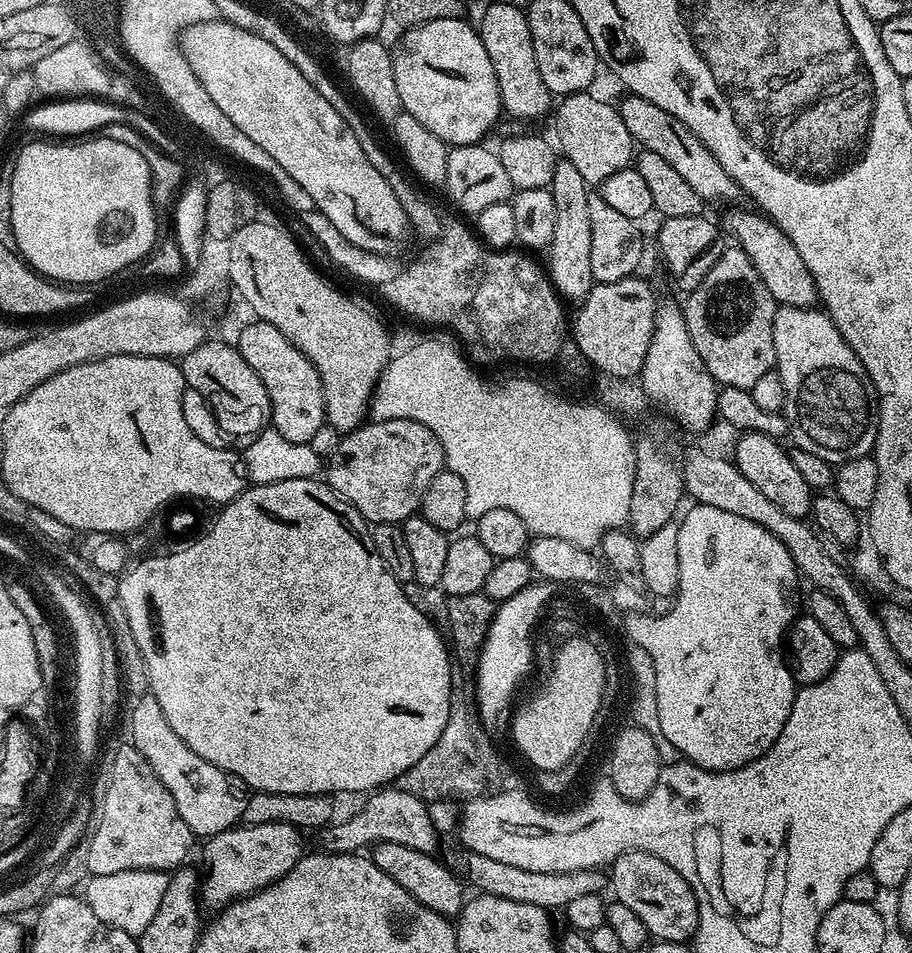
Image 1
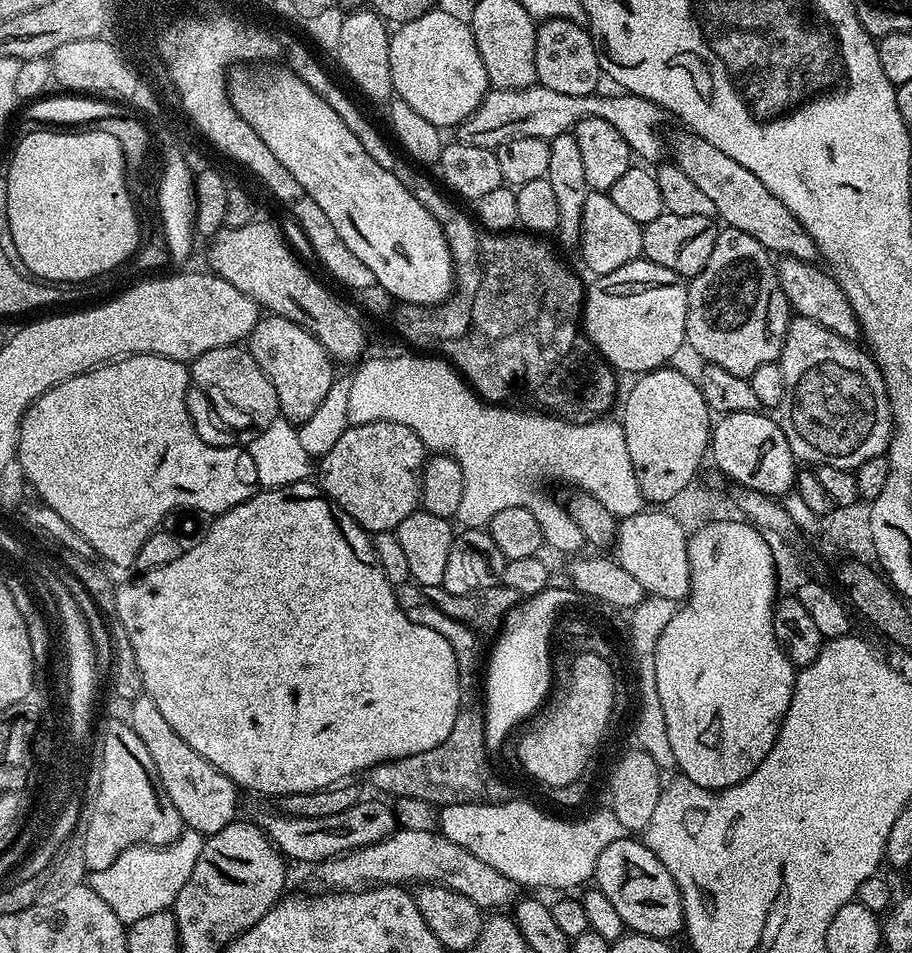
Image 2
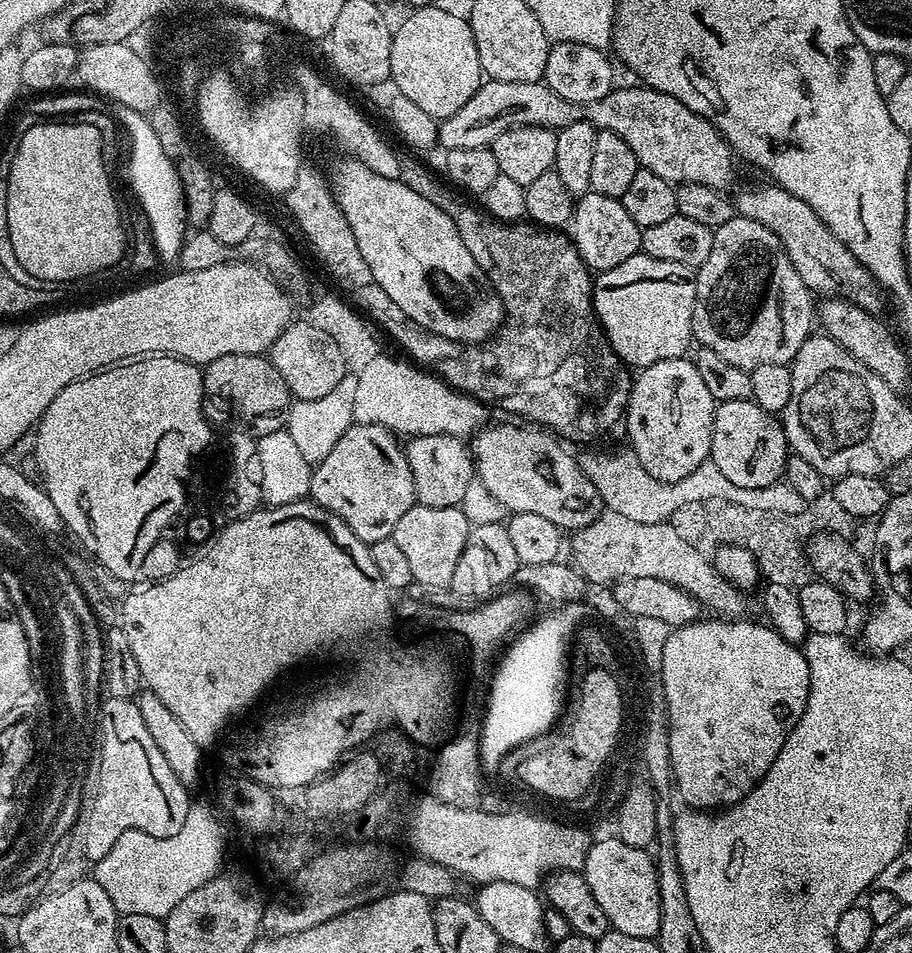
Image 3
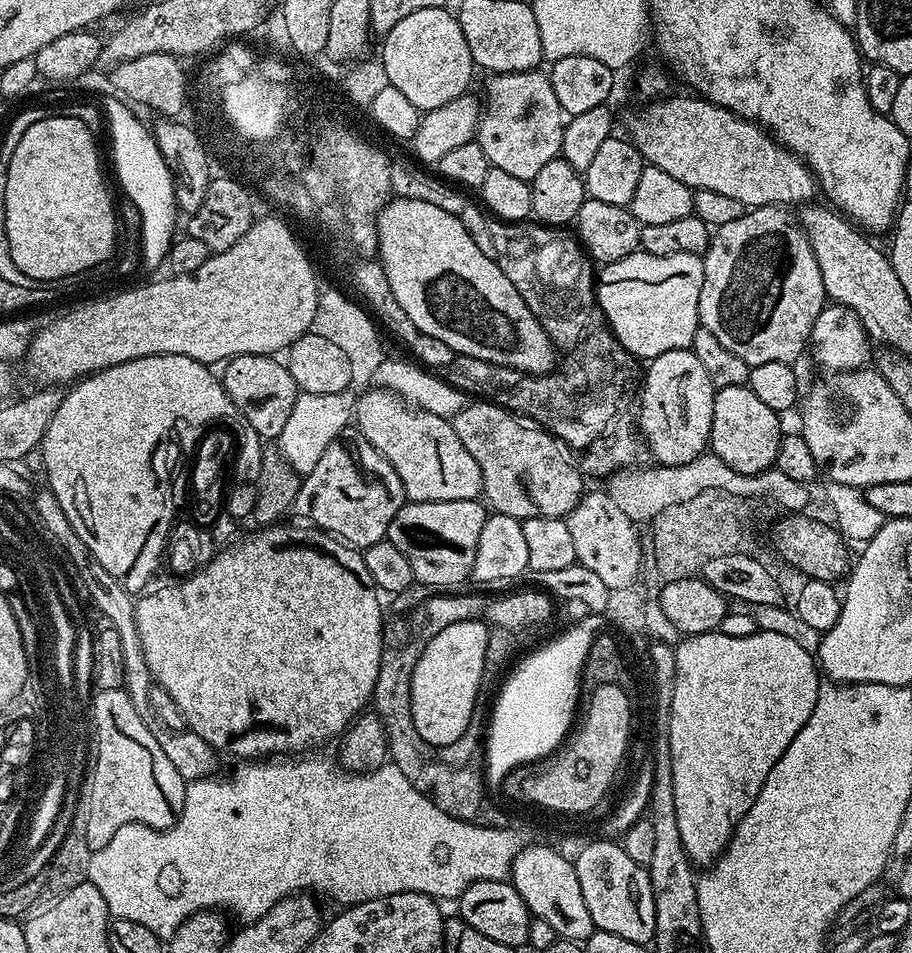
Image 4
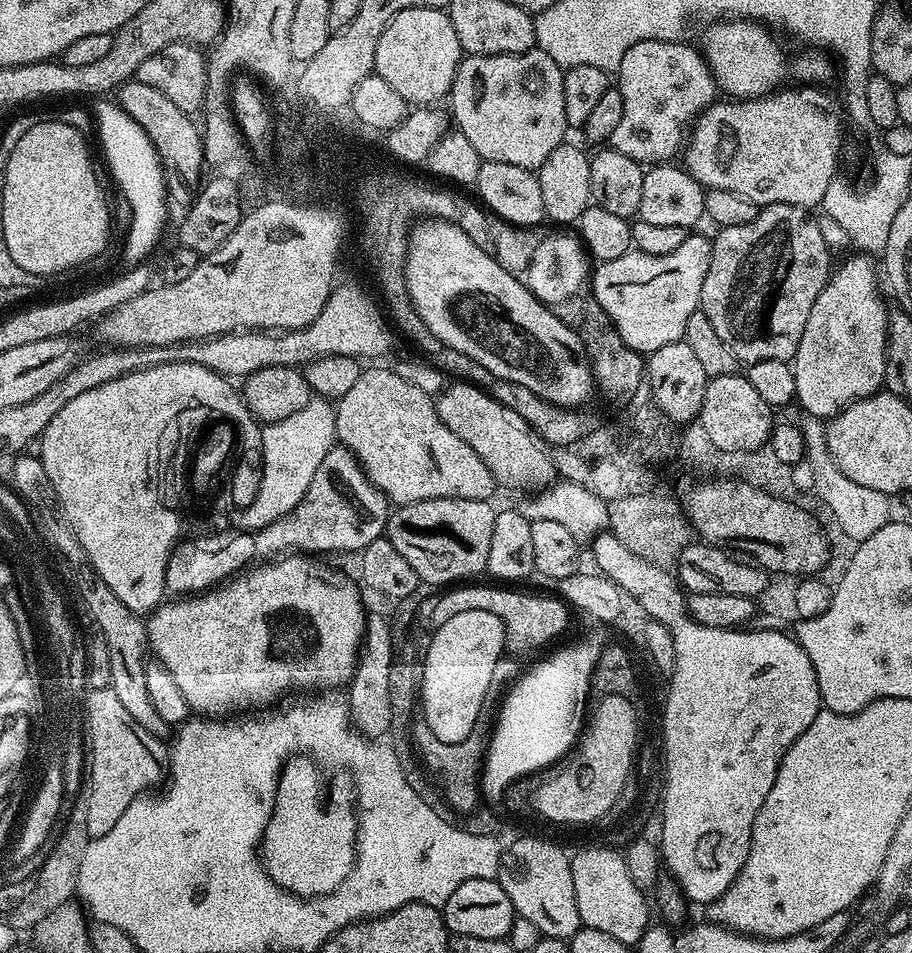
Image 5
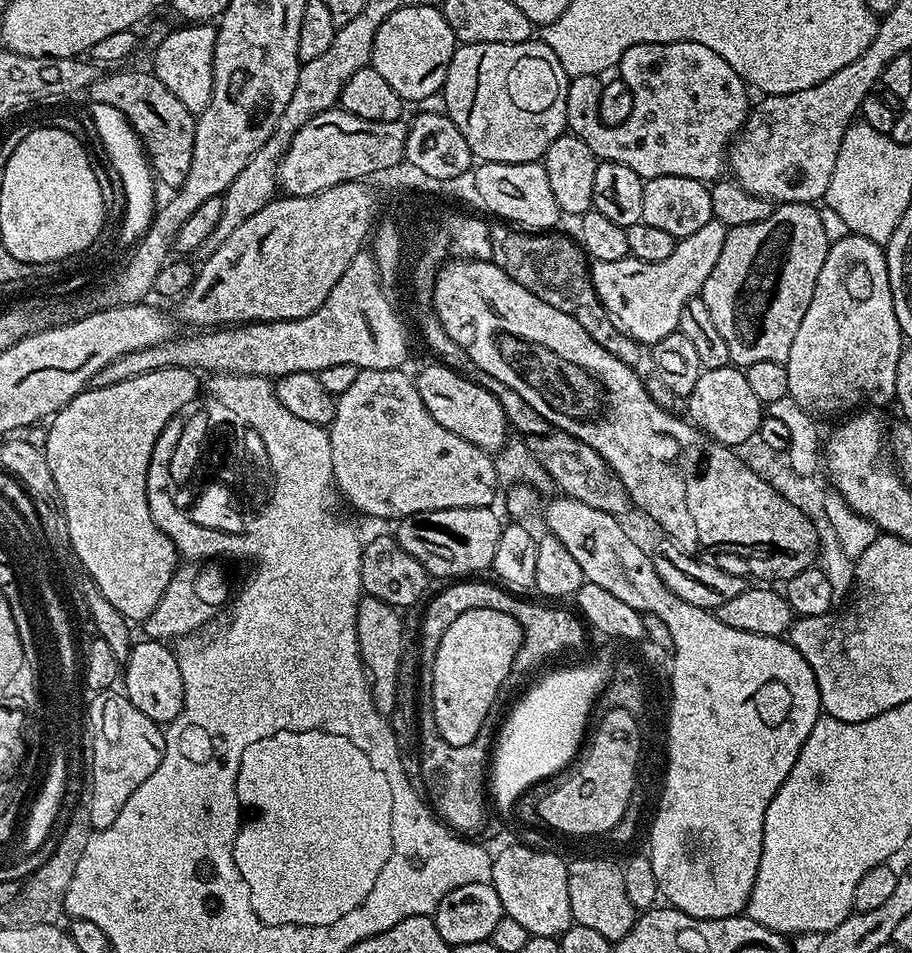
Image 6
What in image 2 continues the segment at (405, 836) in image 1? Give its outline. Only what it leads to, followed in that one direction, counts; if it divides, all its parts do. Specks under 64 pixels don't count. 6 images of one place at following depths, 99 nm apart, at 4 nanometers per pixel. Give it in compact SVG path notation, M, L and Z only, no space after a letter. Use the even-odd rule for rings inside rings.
M361 799L354 806L342 810L342 814L330 814L330 818L298 818L273 810L262 813L258 817L258 823L263 832L272 839L272 844L281 856L289 861L301 860L304 864L315 866L321 860L331 860L333 856L343 856L356 848L377 844L397 831L398 821L393 809L389 805L387 808L383 804L385 801L380 800Z

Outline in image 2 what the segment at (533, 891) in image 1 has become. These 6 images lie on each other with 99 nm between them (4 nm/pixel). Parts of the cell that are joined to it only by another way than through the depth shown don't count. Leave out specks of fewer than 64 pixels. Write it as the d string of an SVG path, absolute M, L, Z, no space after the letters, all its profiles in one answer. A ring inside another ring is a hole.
M400 828L377 844L356 848L343 856L333 856L331 860L321 860L315 865L314 872L320 879L321 889L342 892L354 892L382 884L441 884L450 890L458 890L458 894L466 894L466 898L470 898L470 902L477 904L481 910L507 909L504 907L508 903L509 907L518 896L518 885L506 878L506 874L498 874L494 866L486 866L486 862L474 858L474 854L462 850L462 846L450 842L439 831Z

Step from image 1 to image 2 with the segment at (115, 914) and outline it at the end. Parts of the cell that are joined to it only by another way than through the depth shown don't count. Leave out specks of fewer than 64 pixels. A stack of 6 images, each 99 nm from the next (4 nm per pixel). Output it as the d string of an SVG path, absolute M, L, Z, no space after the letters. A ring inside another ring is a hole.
M185 830L180 833L173 844L163 848L154 848L146 844L137 844L118 854L106 870L98 870L87 877L89 888L118 914L124 925L138 922L138 918L146 918L146 914L158 914L171 909L178 898L178 890L186 886L186 878L190 878L190 870L194 870L194 862L202 850L205 837L199 832Z

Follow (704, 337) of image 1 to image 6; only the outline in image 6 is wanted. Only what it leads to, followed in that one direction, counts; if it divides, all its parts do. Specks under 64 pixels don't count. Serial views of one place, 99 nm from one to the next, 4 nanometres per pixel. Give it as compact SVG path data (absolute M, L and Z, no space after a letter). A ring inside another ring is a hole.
M780 204L773 207L762 222L728 229L726 246L722 246L722 254L714 270L710 270L710 278L706 278L702 295L714 326L718 326L718 334L722 334L730 350L733 365L747 366L754 362L783 364L788 359L794 333L806 315L810 298L814 298L814 282L818 282L830 243L828 228L818 209L811 204Z

